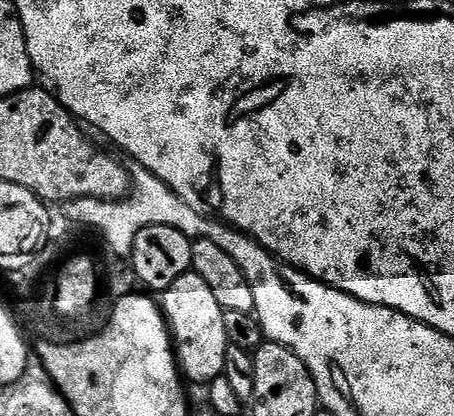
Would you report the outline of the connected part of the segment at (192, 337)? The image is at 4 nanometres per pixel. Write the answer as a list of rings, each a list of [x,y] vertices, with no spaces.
[[[188,271],[167,289],[162,290],[161,312],[169,326],[173,338],[173,348],[177,354],[177,365],[182,376],[191,381],[210,383],[223,376],[227,362],[228,340],[225,335],[225,311],[217,303],[213,291],[209,291],[205,279],[194,271]]]

